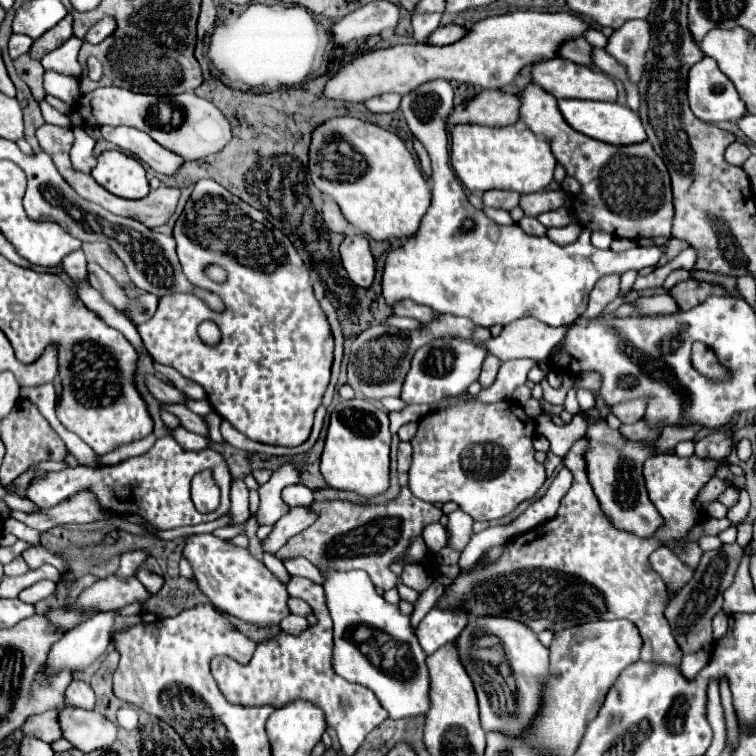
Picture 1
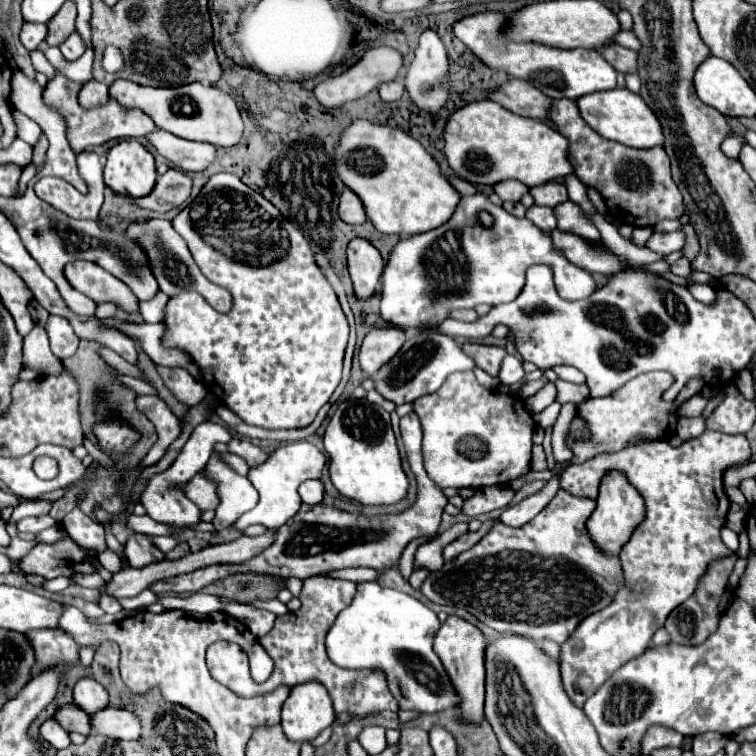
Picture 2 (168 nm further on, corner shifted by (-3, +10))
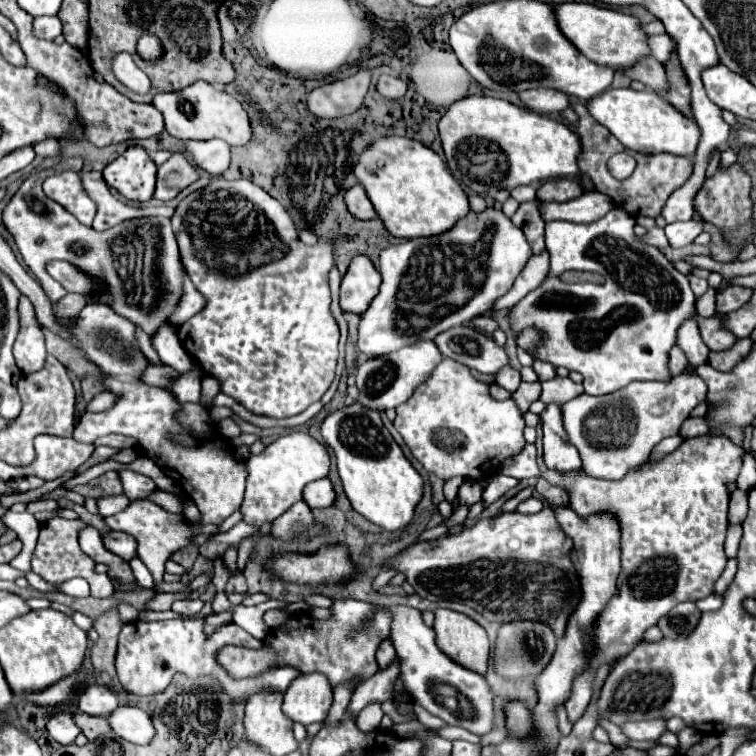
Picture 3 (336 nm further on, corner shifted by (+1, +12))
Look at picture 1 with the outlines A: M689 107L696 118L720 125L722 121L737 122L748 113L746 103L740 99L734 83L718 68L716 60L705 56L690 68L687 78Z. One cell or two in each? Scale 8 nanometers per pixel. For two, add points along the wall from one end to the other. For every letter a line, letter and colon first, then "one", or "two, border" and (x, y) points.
A: one

